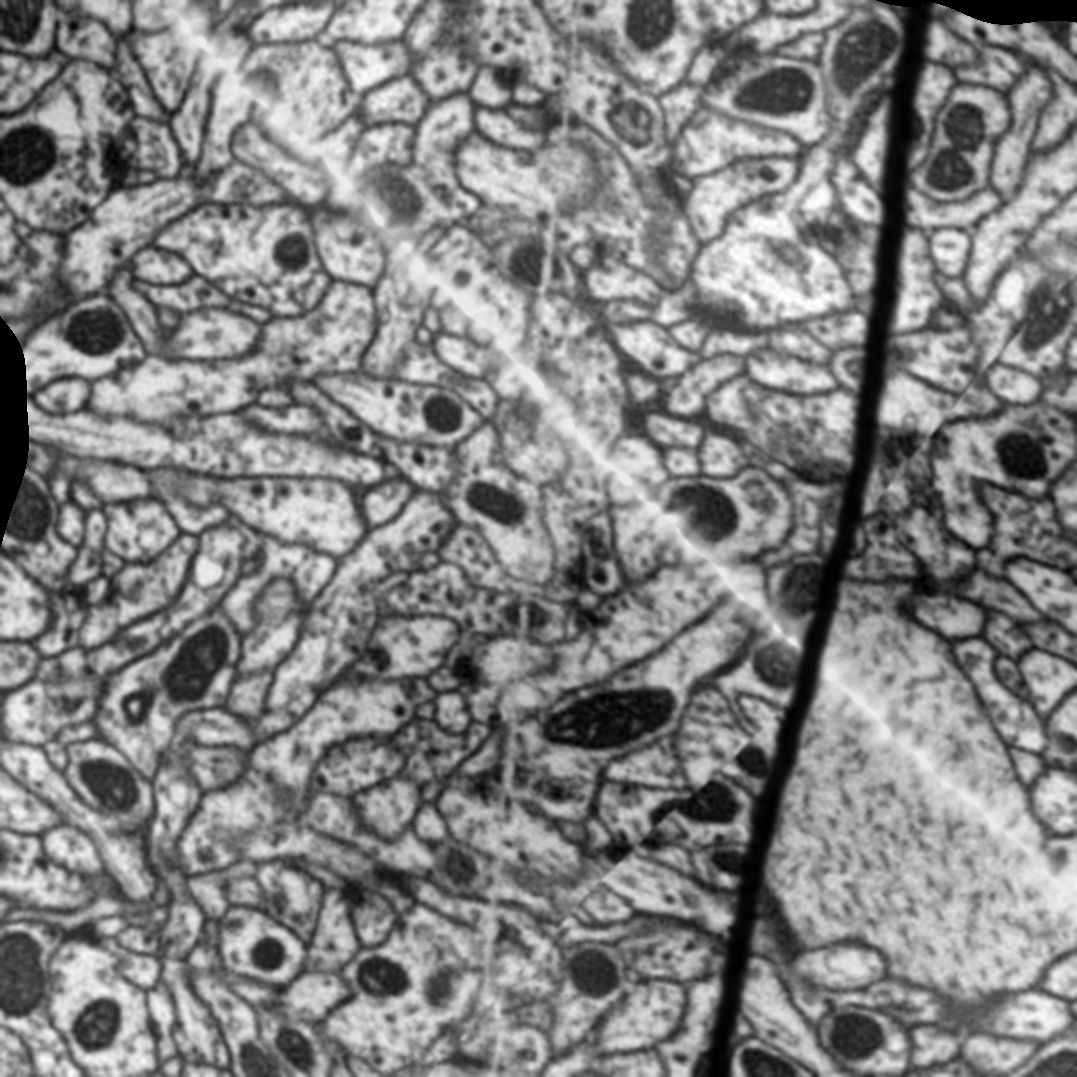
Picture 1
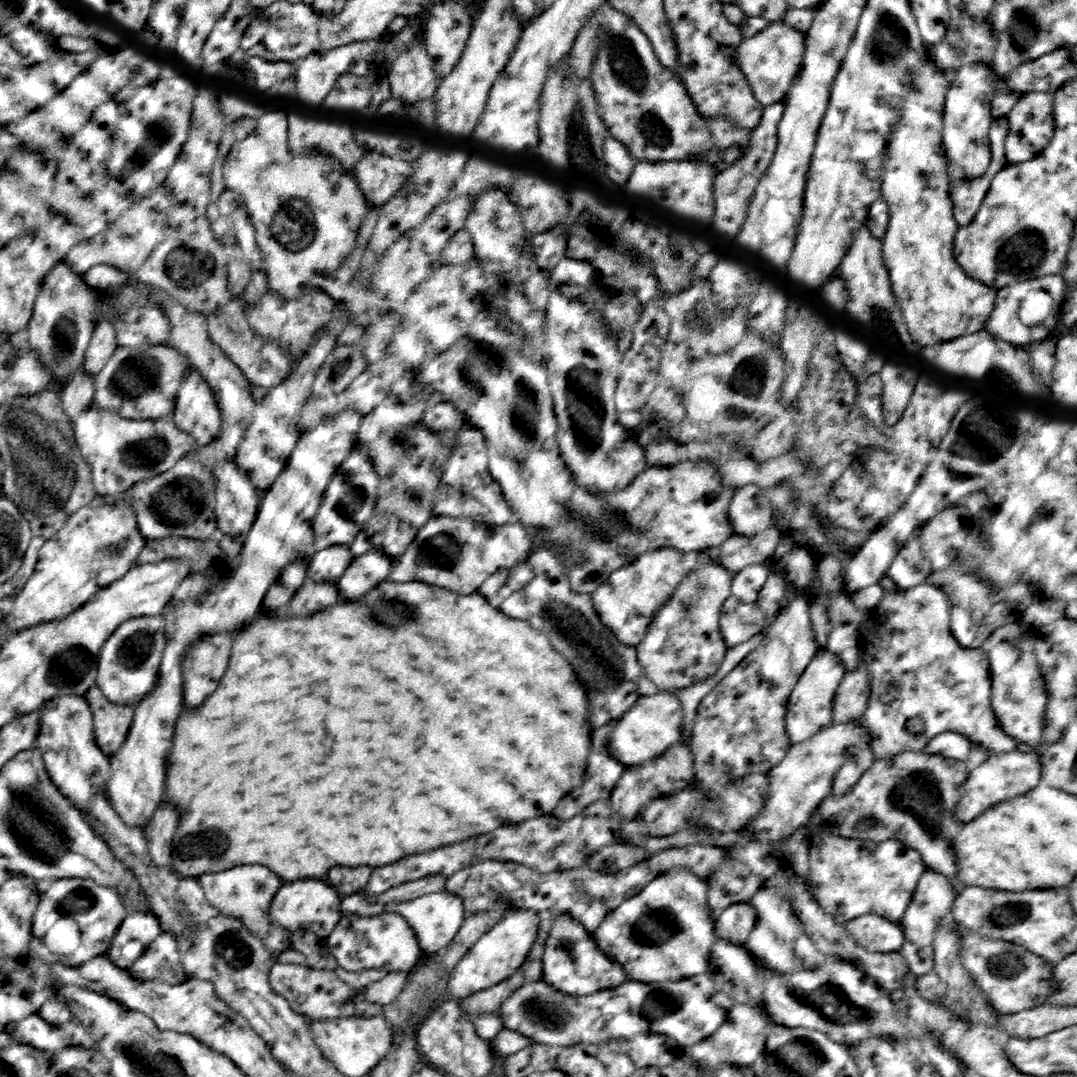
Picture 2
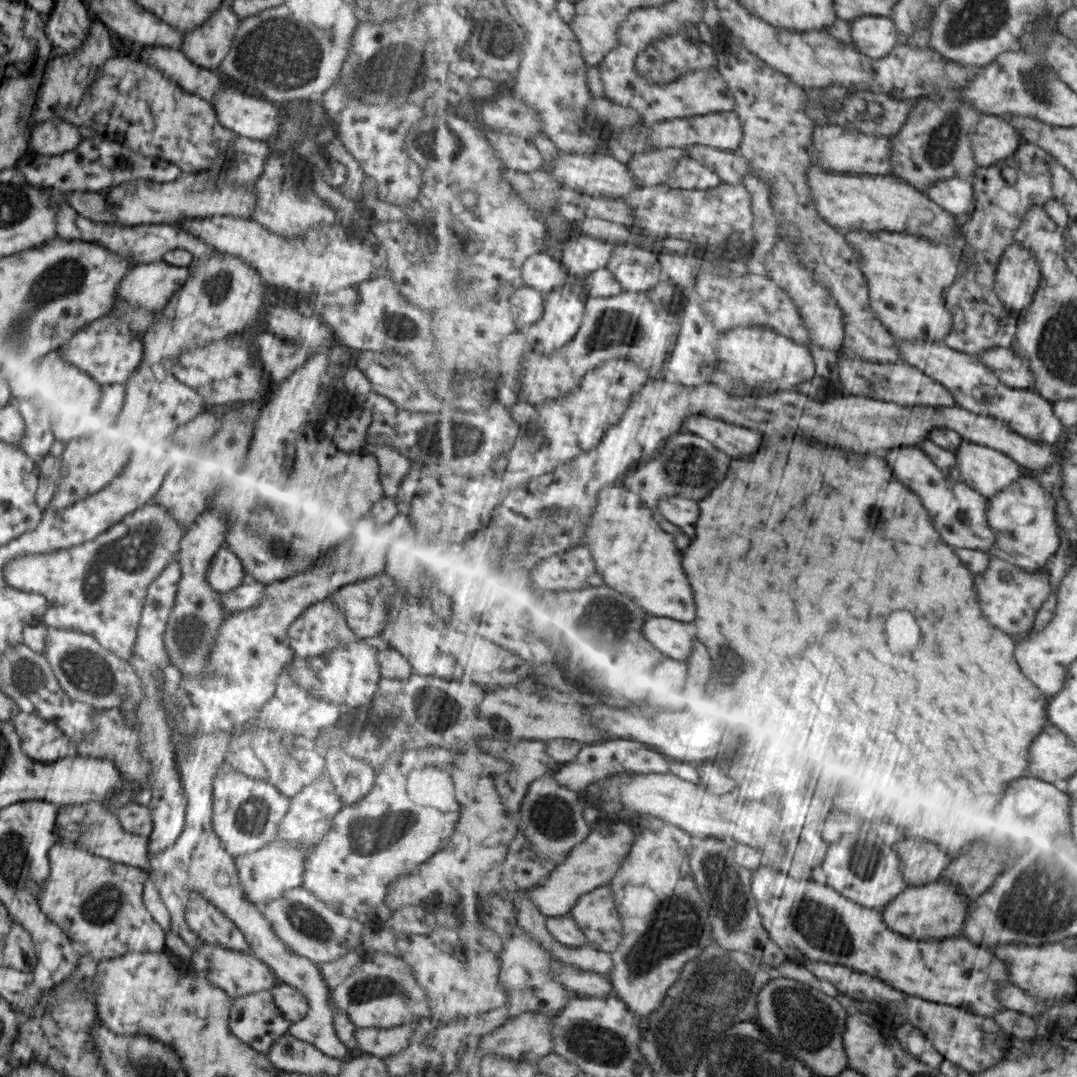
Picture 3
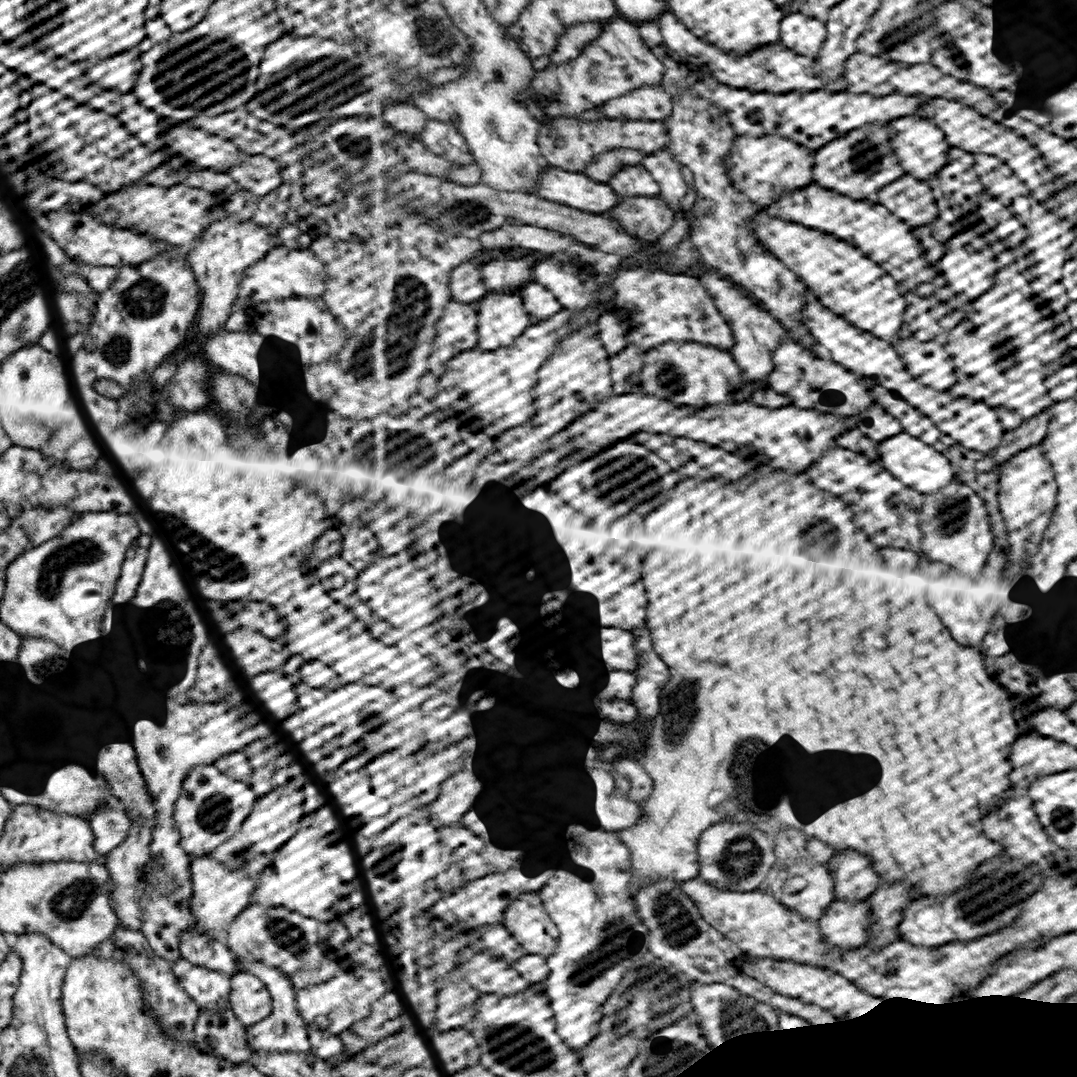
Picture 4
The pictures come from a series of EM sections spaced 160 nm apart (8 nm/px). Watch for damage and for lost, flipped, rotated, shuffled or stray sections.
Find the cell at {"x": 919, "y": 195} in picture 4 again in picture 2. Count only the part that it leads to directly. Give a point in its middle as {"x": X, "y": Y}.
{"x": 733, "y": 926}

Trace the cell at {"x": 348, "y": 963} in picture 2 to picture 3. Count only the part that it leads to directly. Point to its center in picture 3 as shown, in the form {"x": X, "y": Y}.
{"x": 1025, "y": 517}

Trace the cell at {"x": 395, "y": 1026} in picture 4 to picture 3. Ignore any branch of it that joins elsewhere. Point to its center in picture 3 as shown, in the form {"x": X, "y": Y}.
{"x": 383, "y": 1042}

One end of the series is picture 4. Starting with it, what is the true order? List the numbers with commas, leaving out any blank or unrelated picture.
4, 3, 1, 2

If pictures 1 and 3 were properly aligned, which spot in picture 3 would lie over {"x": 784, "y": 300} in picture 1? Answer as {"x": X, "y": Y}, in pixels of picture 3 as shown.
{"x": 672, "y": 104}

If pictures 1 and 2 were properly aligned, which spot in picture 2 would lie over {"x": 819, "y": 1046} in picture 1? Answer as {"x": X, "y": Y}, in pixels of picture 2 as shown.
{"x": 127, "y": 608}

